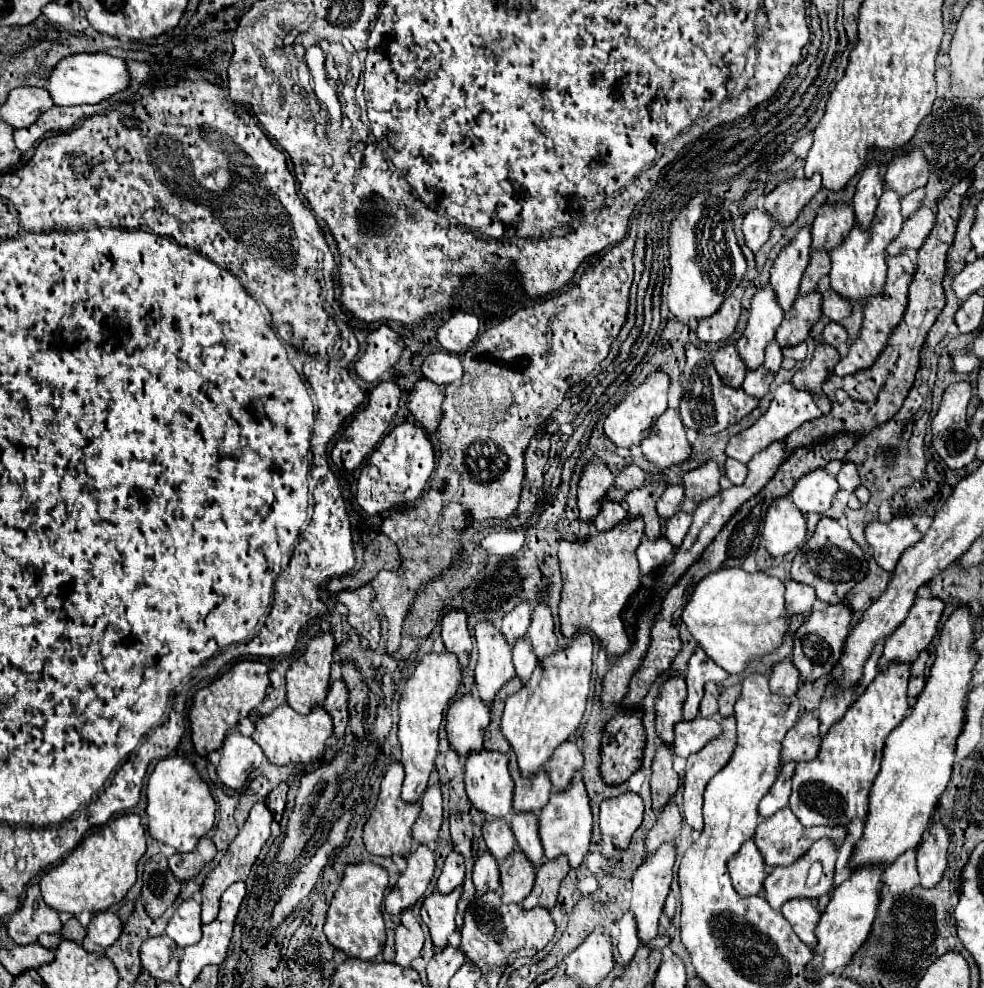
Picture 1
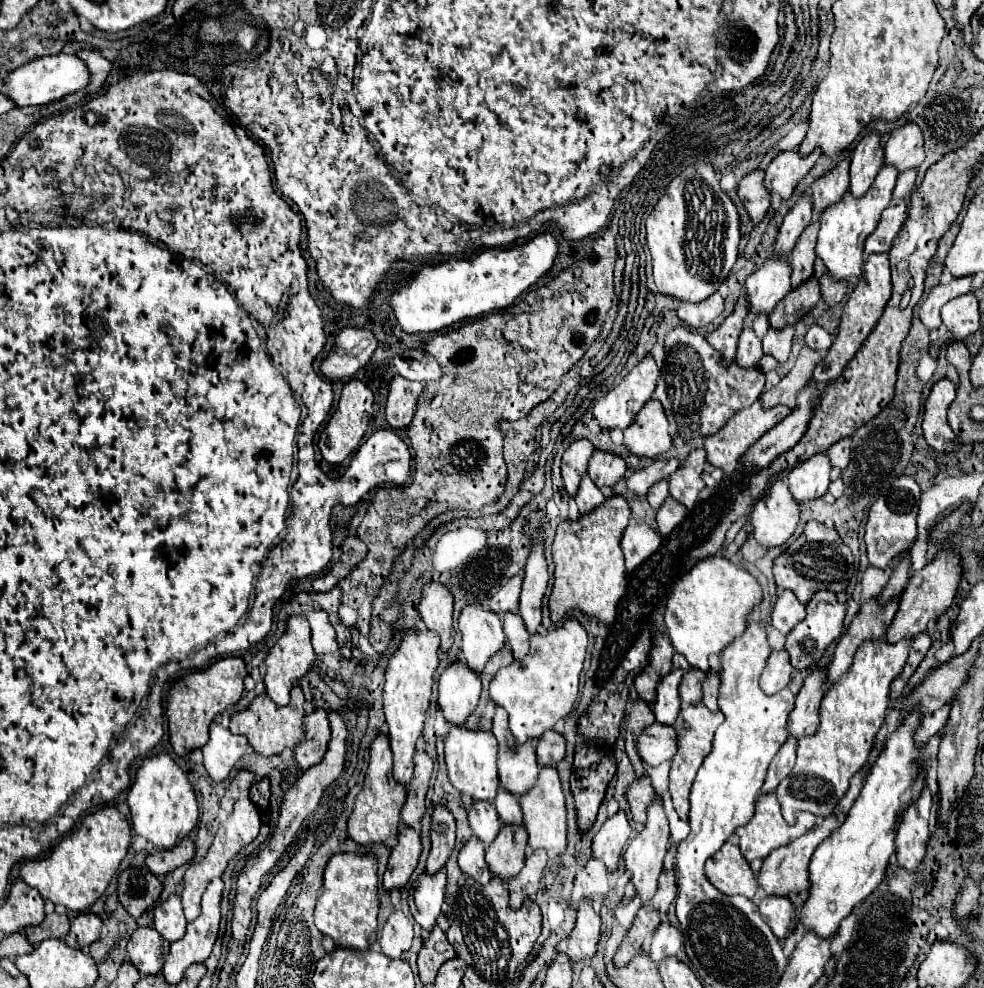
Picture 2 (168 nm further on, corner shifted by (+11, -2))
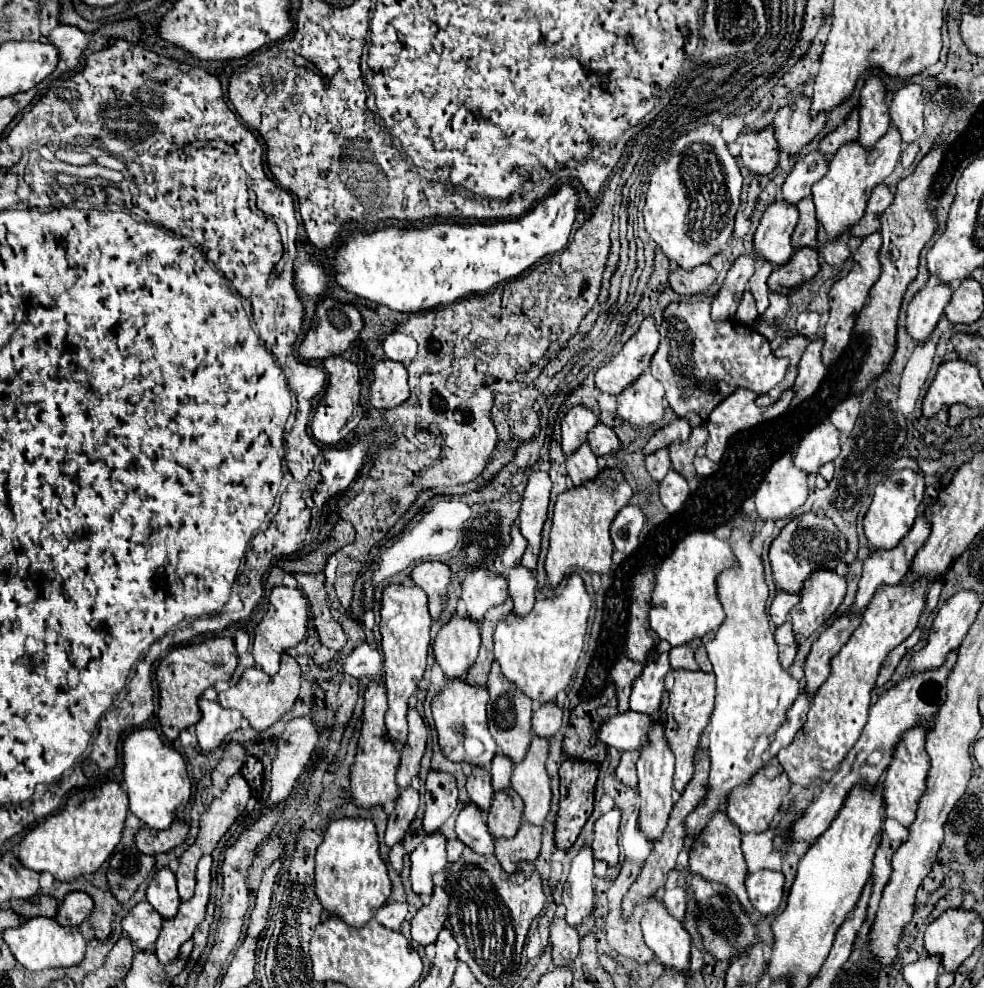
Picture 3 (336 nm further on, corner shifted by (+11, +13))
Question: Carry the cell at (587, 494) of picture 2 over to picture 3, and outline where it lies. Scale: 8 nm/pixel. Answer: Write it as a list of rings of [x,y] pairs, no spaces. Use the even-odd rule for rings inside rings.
[[[588,443],[582,445],[576,453],[572,453],[566,459],[566,469],[568,469],[568,477],[572,479],[574,487],[580,487],[582,483],[596,479],[596,475],[600,473],[596,457],[594,457]]]

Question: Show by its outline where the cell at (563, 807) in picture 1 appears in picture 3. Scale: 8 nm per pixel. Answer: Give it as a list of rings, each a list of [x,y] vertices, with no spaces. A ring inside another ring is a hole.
[[[534,737],[528,755],[512,771],[512,789],[524,801],[524,819],[538,827],[544,827],[552,803],[550,775],[546,771],[548,749],[546,739]]]

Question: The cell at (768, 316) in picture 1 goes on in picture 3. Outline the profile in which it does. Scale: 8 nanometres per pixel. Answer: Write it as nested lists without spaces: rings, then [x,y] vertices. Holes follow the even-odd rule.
[[[780,199],[772,203],[754,233],[756,259],[768,261],[772,267],[784,267],[794,255],[794,249],[790,247],[790,235],[796,227],[796,221],[796,207],[786,205]]]

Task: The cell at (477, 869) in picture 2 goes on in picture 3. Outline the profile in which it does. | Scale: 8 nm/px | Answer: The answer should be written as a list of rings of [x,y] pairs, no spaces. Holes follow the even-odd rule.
[[[474,803],[466,805],[460,811],[460,815],[456,819],[456,835],[474,853],[484,855],[484,857],[494,855],[494,839],[490,837],[488,829],[486,829],[482,811]]]

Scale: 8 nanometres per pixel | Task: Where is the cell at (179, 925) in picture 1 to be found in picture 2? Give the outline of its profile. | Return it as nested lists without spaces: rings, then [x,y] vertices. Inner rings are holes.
[[[172,894],[168,900],[154,908],[154,928],[168,940],[176,942],[186,932],[186,918],[182,912],[180,896]]]

